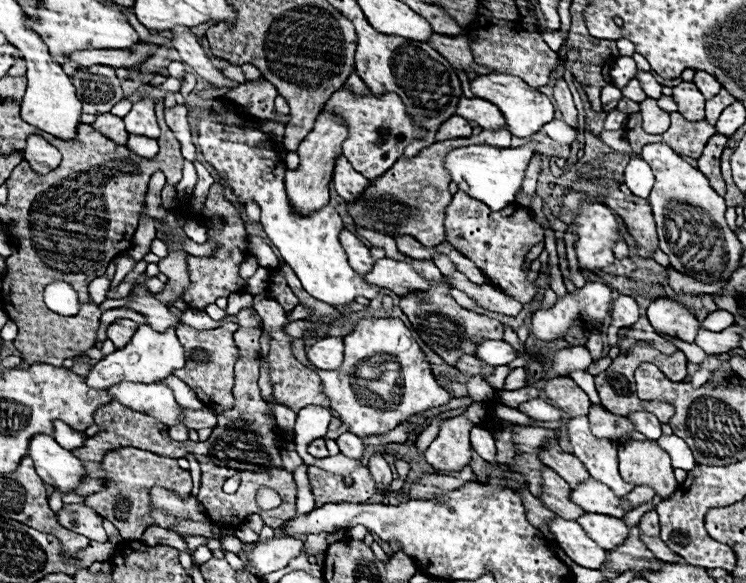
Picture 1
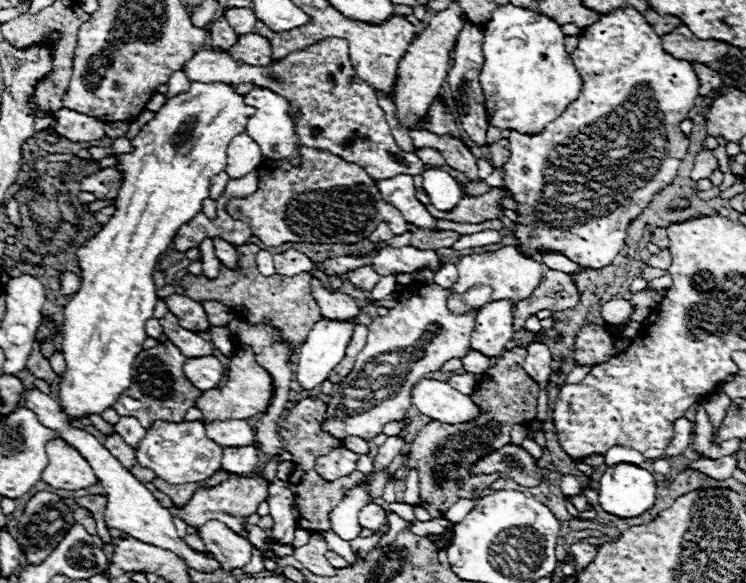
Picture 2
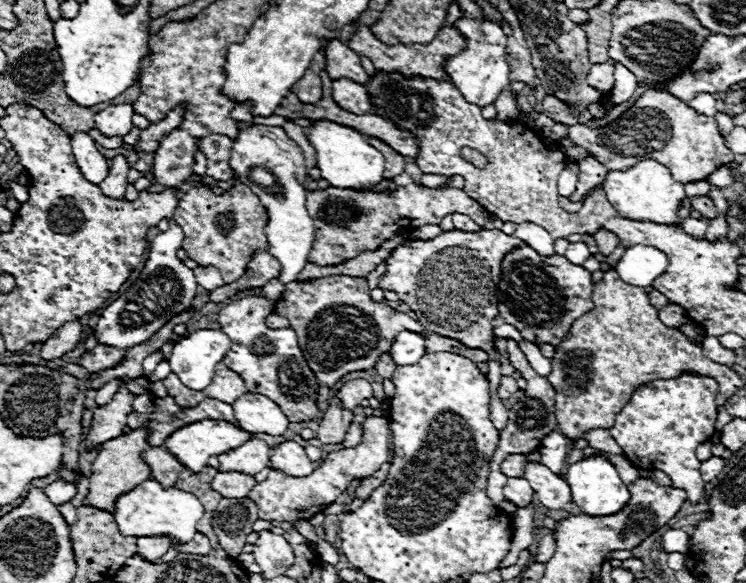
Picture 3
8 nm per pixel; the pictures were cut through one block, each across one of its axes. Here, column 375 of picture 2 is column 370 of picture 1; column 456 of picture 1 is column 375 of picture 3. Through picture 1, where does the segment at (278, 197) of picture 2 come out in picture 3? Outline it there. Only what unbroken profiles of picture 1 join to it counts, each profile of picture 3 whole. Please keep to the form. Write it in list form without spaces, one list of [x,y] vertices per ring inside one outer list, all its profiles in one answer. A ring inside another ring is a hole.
[[[368,138],[368,144],[376,146],[382,154],[384,154],[384,160],[386,160],[386,170],[384,170],[384,176],[386,178],[394,178],[396,174],[402,174],[404,168],[406,168],[406,160],[402,154],[398,154],[396,150],[392,150],[388,144],[384,144],[382,140],[378,138]]]

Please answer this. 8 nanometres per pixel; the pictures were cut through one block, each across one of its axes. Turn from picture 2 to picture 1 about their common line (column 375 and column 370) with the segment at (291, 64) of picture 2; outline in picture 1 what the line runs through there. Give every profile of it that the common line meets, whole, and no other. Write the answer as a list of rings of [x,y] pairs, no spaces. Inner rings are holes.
[[[346,84],[336,90],[322,106],[322,112],[332,112],[340,116],[348,128],[348,138],[342,142],[342,154],[348,158],[348,162],[364,174],[368,180],[376,178],[378,174],[384,174],[384,170],[392,168],[396,158],[402,156],[404,148],[412,144],[414,140],[424,138],[426,130],[418,126],[412,118],[412,114],[406,112],[406,106],[400,102],[400,96],[394,92],[384,92],[380,96],[376,94],[356,94]]]

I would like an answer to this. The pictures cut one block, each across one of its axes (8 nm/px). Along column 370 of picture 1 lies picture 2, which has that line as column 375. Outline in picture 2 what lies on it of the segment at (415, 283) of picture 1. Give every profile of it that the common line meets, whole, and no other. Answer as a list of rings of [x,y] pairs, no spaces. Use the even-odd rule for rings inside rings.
[[[362,266],[362,268],[348,272],[348,278],[356,288],[372,290],[376,286],[376,282],[380,280],[380,274],[376,274],[376,270],[372,266]]]

